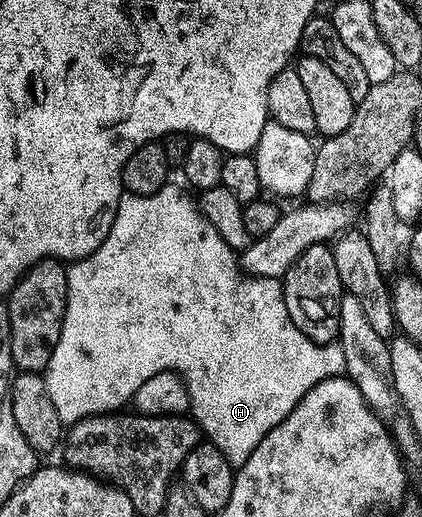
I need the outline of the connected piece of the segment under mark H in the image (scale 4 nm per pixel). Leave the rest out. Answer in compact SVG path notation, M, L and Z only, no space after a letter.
M169 185L158 189L158 193L153 195L121 195L118 213L114 217L114 225L110 225L106 241L102 241L102 245L94 253L84 259L75 260L68 267L68 300L62 321L62 333L58 337L58 345L54 345L54 357L50 357L48 368L42 374L61 424L71 425L90 415L107 415L127 408L138 385L154 377L154 373L175 371L184 380L188 390L188 406L191 418L196 420L196 426L206 436L207 442L216 446L222 457L226 457L228 464L239 469L248 460L250 453L258 449L258 441L262 441L262 437L266 437L270 429L279 425L299 405L302 397L310 393L310 389L314 389L314 385L318 385L323 379L345 374L344 358L339 342L315 343L300 332L298 325L290 321L290 313L284 300L283 282L280 279L267 279L262 275L246 273L238 262L237 252L230 245L226 245L226 241L222 241L222 233L218 233L218 229L210 225L197 200L191 199L187 195L189 192L184 191L179 191L175 185Z

